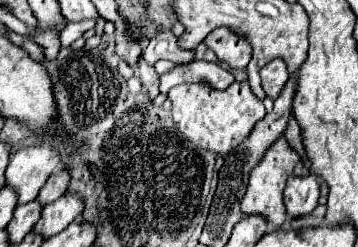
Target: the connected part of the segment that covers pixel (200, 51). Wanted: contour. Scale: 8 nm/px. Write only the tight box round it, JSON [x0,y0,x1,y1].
[194,42,222,64]

